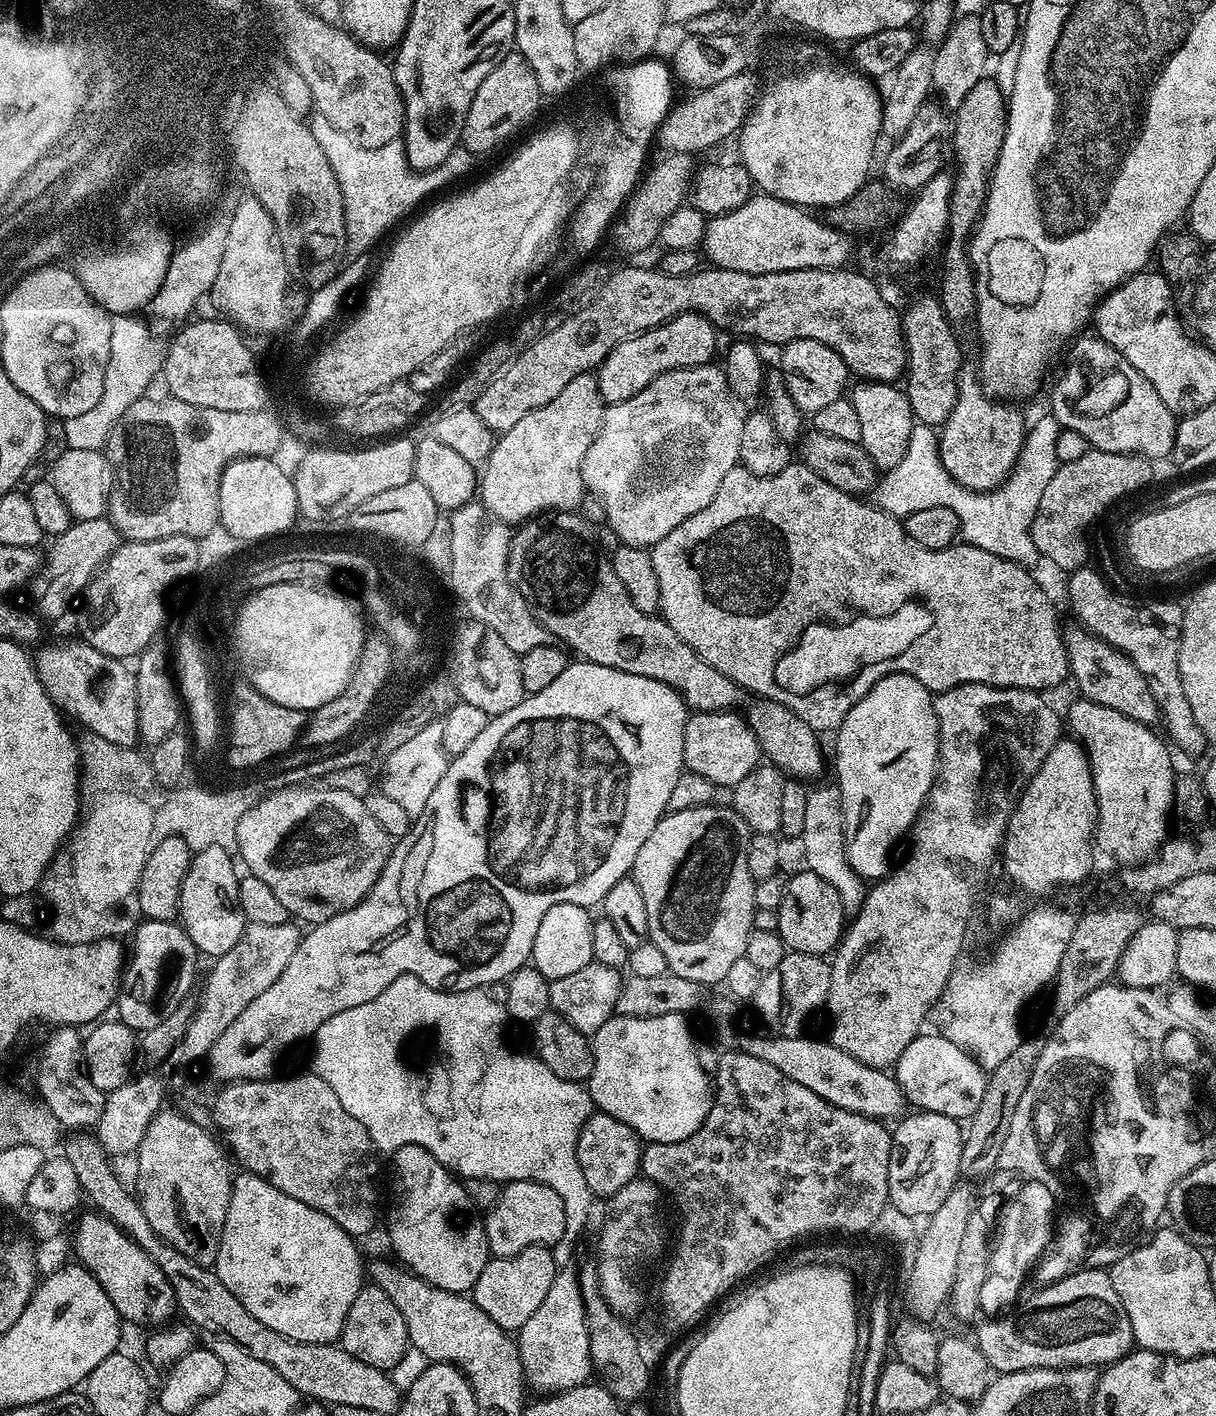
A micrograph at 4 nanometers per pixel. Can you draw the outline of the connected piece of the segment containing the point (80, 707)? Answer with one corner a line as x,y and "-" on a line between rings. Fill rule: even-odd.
79,639
76,640
70,641
69,644
45,643
39,649
41,652
35,653
36,672
39,673
40,681
48,691
48,696
60,708
65,717
73,716
82,727
88,728
84,730
91,735
106,738
106,742
114,742
118,746
136,748
140,740
140,722
138,720
138,686
135,671
125,661
110,658
106,654
94,650
94,646
83,643

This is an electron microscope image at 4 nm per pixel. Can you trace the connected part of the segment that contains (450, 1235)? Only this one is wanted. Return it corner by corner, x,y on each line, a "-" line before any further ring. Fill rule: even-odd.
402,1146
391,1153
390,1160
396,1175
396,1205
389,1216
387,1213
386,1224
388,1220
388,1240
396,1251
395,1259
434,1288
471,1293
490,1253
484,1221
472,1213
474,1203
465,1185
422,1146

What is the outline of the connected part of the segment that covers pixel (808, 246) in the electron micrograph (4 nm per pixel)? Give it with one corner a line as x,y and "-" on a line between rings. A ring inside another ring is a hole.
753,194
749,200
742,206
738,206
734,210
727,212
725,216
713,216
708,220
708,229
704,232
704,243
702,252
708,255
707,263
717,268
725,268
726,270
738,270
739,272
749,272
750,274
774,274
775,272
785,272
786,270
806,270
807,268
842,268
849,263
848,259
852,256
852,240
853,238
847,231
841,230
839,227
833,226
826,222
823,224
819,220
819,215
813,214
811,211
805,210
799,204
791,204
785,200
779,200
776,196
767,194

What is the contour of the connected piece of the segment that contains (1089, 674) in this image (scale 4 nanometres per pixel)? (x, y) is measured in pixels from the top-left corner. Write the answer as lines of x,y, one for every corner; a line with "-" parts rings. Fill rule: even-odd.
1079,626
1064,632
1064,645
1068,651
1068,671
1071,679
1076,679
1076,688
1080,691
1077,693
1083,699
1110,706
1110,710
1118,710
1118,714
1126,714
1126,718
1134,718
1134,722
1149,726
1161,723
1160,707
1154,702
1154,694
1150,694
1150,686
1146,686
1146,678
1142,678
1138,666
1134,666
1126,654

